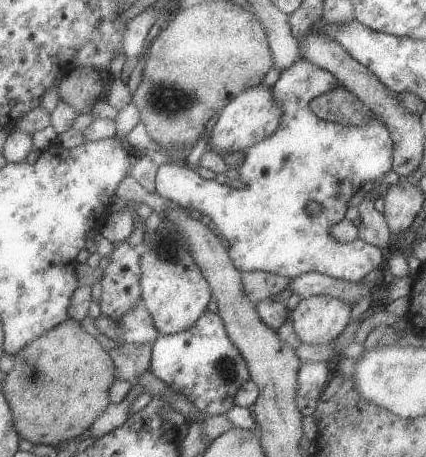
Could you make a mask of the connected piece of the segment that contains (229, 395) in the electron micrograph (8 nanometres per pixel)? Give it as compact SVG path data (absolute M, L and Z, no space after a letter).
M210 311L188 331L183 331L178 335L162 334L155 345L153 359L151 370L159 378L167 381L170 387L190 397L198 405L198 409L208 416L230 413L237 406L236 396L240 390L253 379L247 358L232 339L223 315Z

